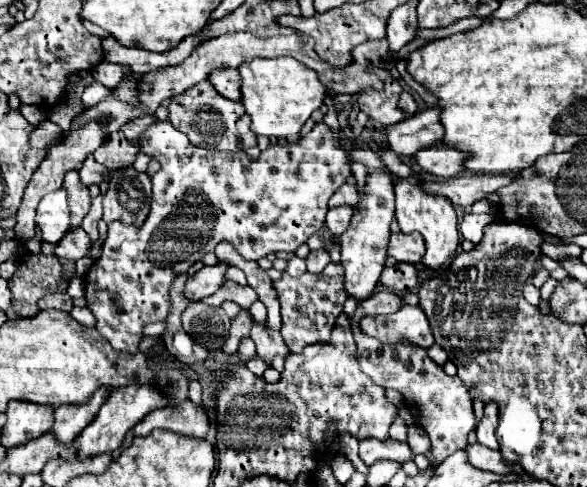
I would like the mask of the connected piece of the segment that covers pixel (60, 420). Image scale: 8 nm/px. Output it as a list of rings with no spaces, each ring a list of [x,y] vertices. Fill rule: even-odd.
[[[102,388],[100,392],[96,392],[96,396],[92,396],[88,404],[82,404],[76,408],[66,408],[66,406],[56,408],[54,426],[52,426],[56,442],[70,444],[92,422],[92,418],[100,410],[100,404],[104,404],[106,398],[108,398],[108,392]]]

